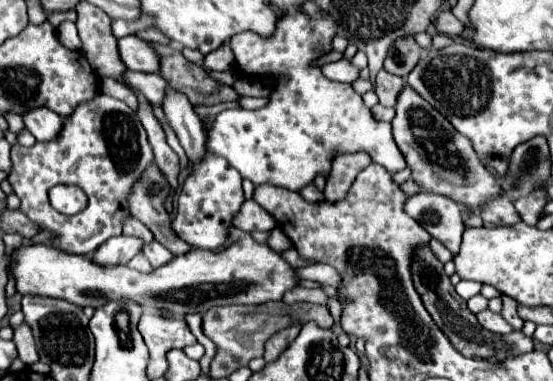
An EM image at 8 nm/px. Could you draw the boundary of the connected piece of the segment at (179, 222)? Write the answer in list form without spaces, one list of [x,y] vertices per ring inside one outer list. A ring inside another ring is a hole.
[[[205,143],[203,161],[191,167],[179,193],[179,213],[173,219],[173,229],[193,247],[219,249],[225,245],[229,227],[233,227],[233,217],[239,213],[243,201],[245,197],[241,189],[241,175],[227,163],[225,157],[213,155]]]

